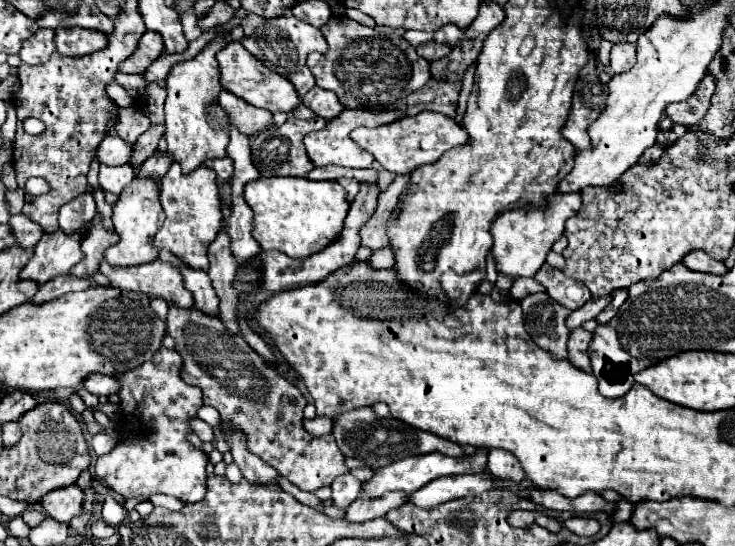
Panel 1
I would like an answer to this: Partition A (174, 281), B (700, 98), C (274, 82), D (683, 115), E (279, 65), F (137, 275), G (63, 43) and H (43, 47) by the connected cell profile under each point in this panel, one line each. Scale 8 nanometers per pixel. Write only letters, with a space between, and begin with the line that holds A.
A F
B D
C
E
G
H

